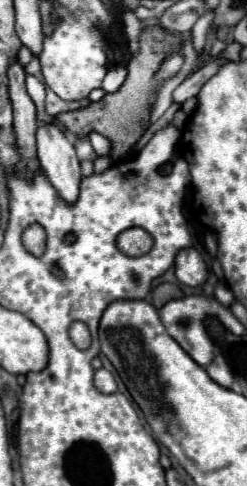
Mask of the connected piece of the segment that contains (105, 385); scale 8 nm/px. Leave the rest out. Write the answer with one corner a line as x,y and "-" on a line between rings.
99,369
99,371
95,373
95,387
97,387
101,393
115,393
115,391
117,391
115,377
113,377
107,369

